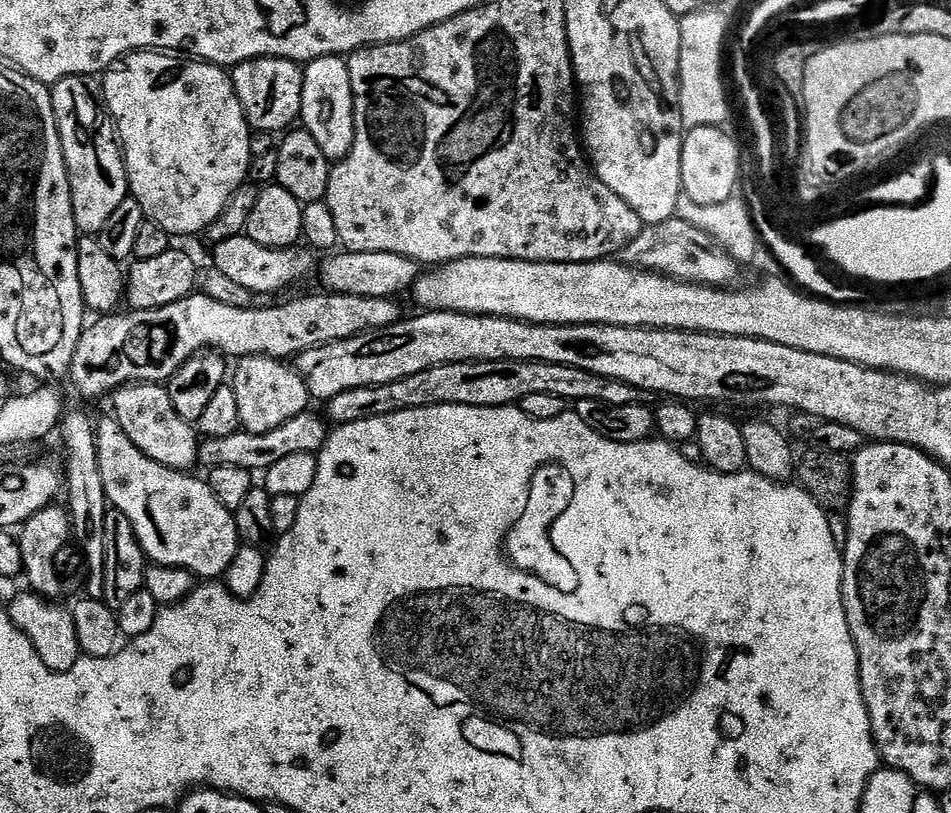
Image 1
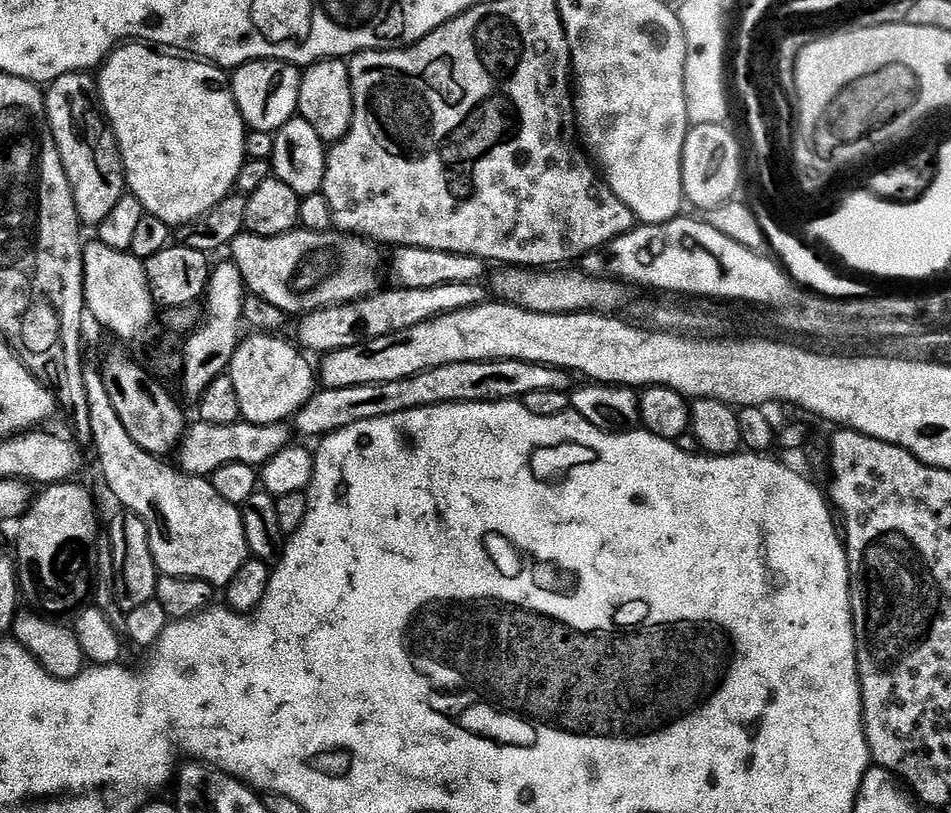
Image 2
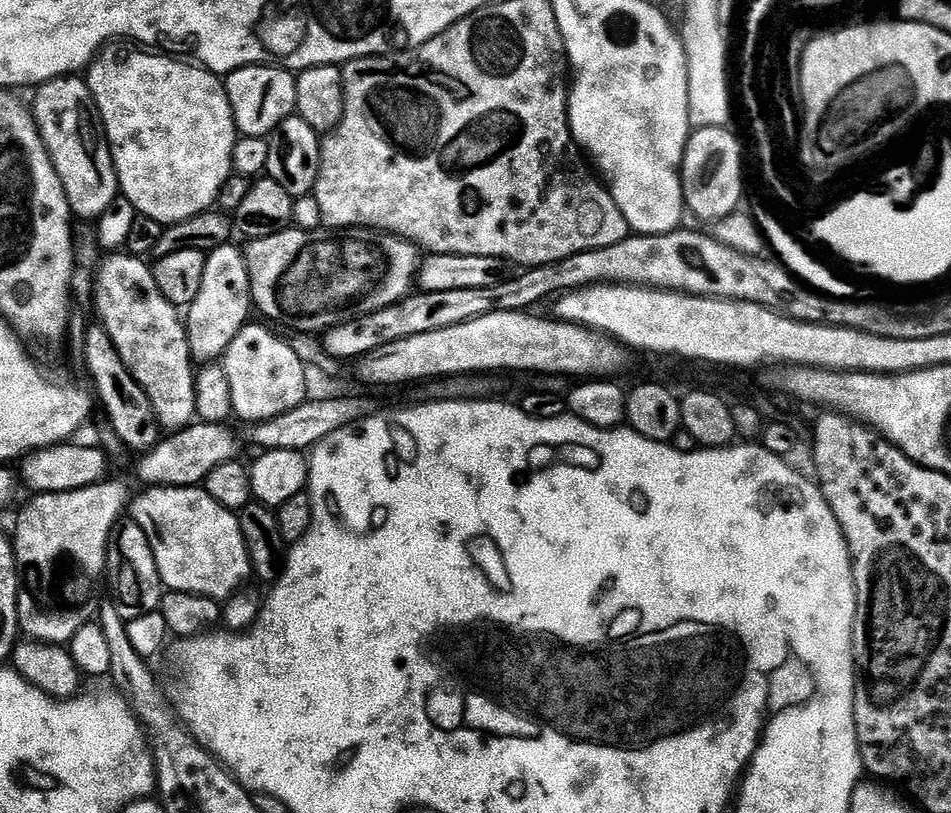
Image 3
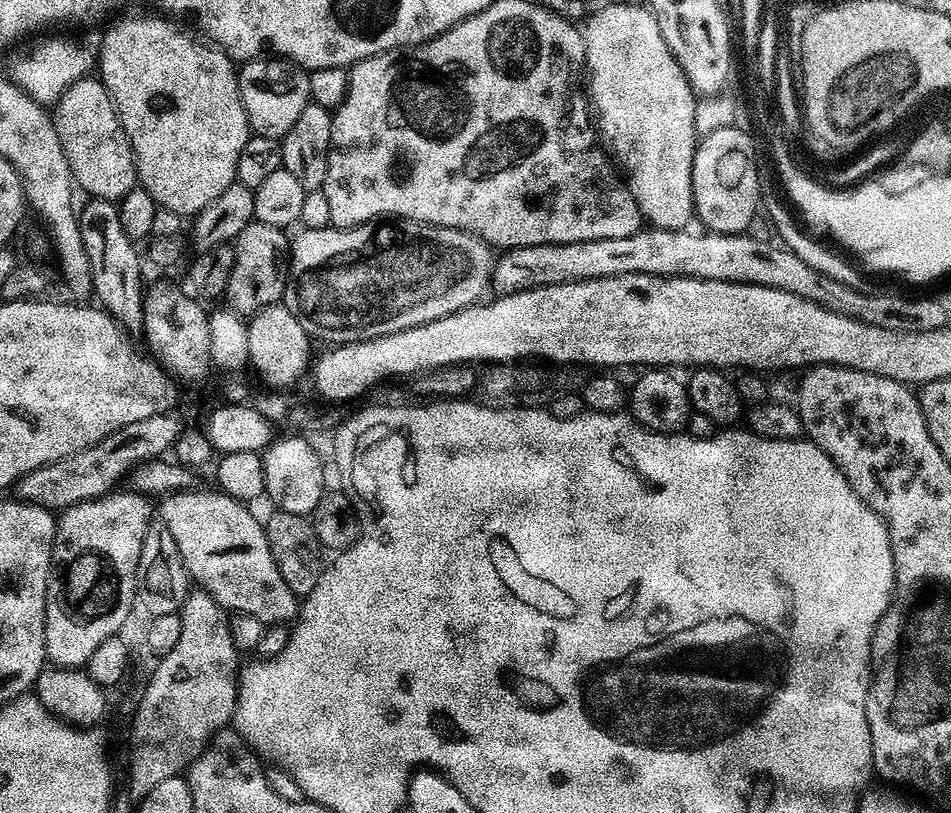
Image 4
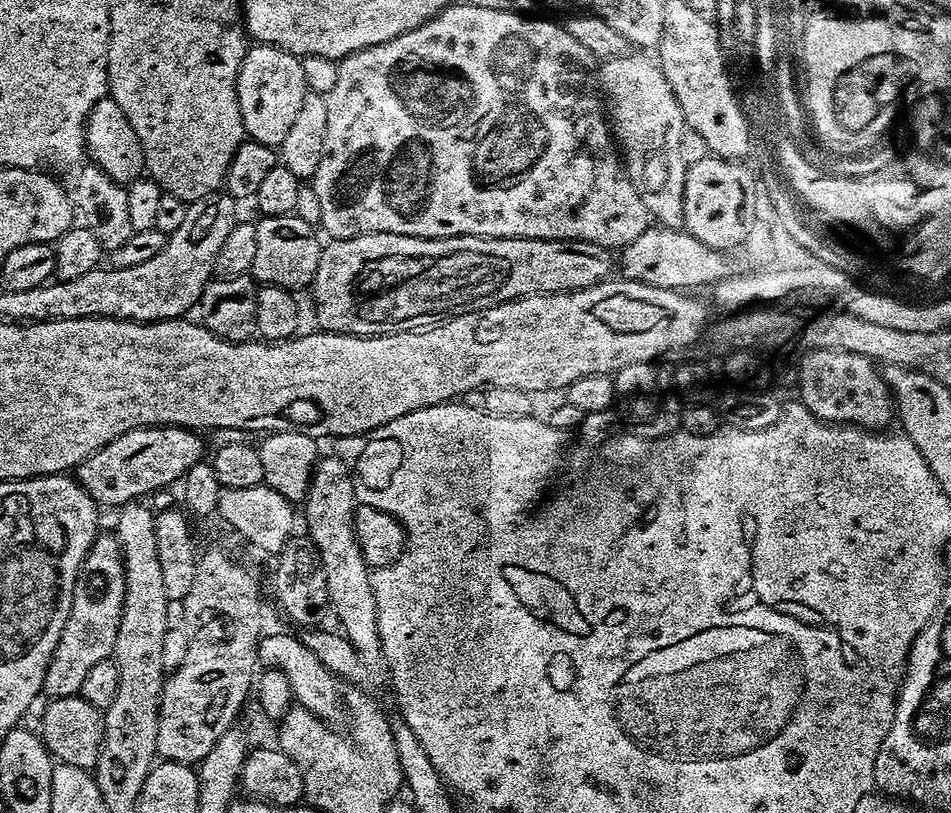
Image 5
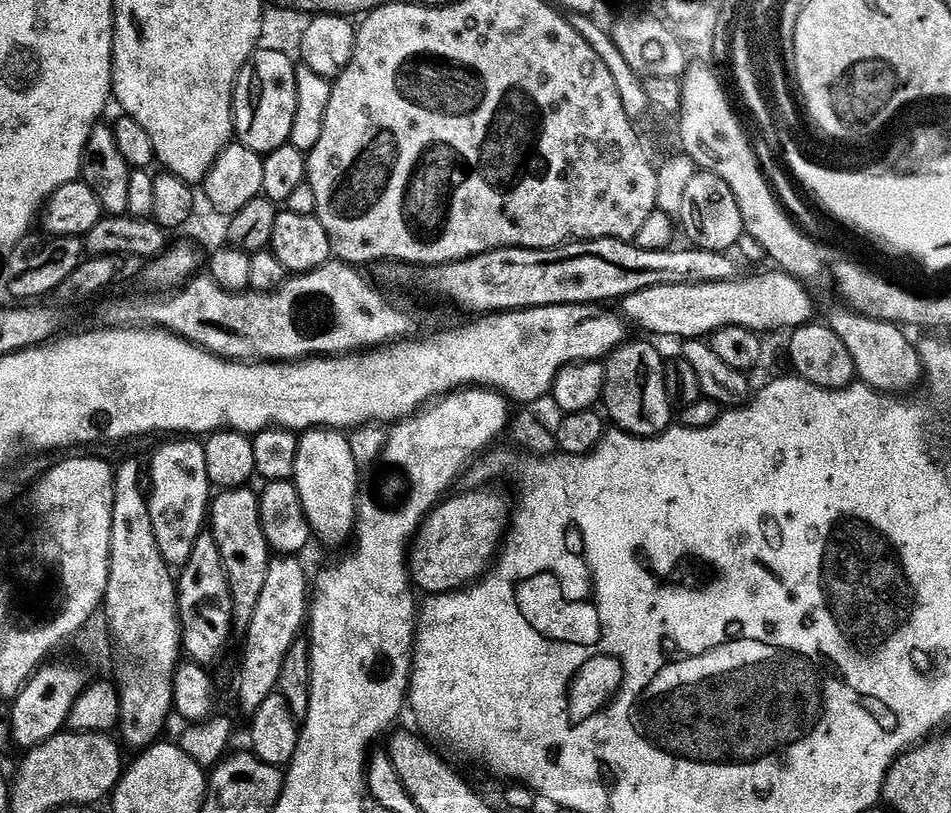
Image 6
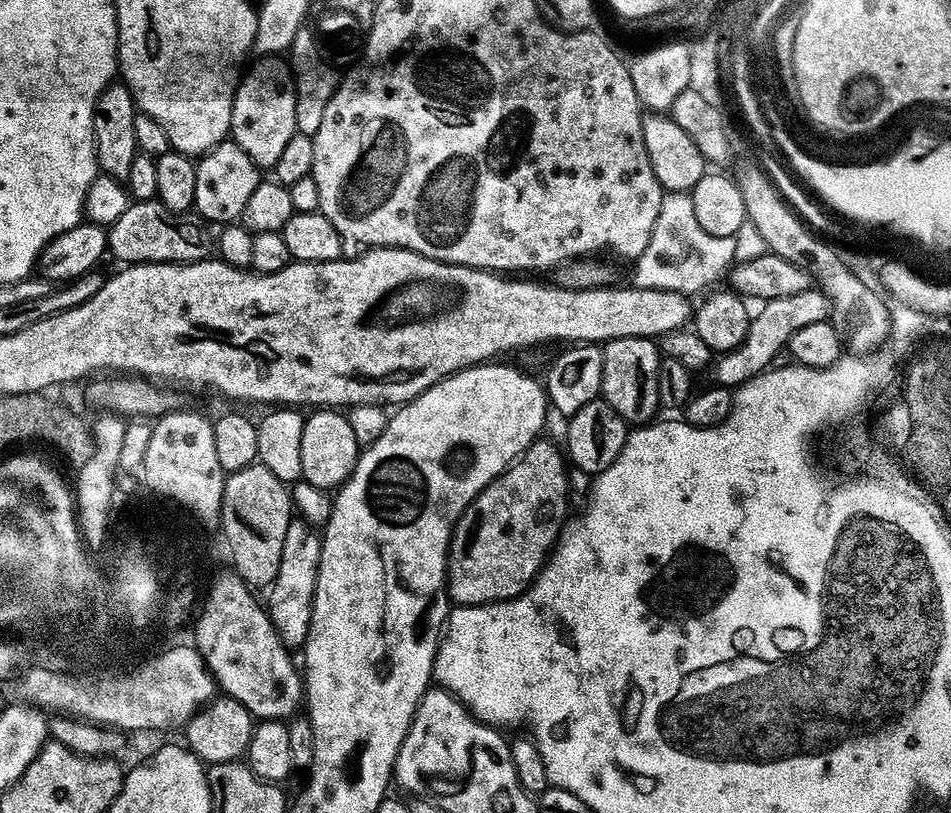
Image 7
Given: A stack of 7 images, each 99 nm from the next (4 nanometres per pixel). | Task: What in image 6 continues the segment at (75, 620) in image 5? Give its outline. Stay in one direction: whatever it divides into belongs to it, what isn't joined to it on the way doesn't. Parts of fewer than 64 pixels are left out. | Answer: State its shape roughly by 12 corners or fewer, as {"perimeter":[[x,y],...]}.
{"perimeter":[[37,668],[11,705],[11,739],[31,750],[65,731],[86,679]]}

